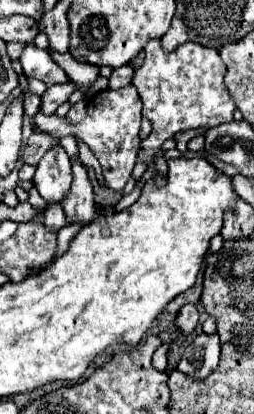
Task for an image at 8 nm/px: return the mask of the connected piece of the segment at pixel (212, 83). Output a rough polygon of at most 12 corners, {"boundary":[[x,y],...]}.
{"boundary":[[145,46],[133,76],[153,124],[147,168],[177,132],[231,122],[215,48]]}

